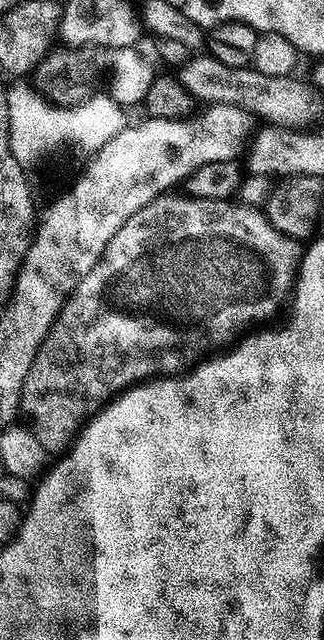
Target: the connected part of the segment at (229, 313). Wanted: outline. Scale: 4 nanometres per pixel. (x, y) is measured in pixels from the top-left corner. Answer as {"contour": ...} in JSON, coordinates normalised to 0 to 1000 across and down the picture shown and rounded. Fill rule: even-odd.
{"contour":[[[537,305],[478,309],[438,328],[420,330],[395,342],[395,348],[383,348],[383,355],[370,355],[370,361],[358,361],[358,367],[346,367],[321,398],[309,398],[296,417],[284,417],[284,423],[272,423],[272,430],[259,430],[250,442],[207,464],[201,477],[167,498],[154,522],[130,531],[130,541],[117,545],[111,561],[99,567],[86,586],[74,591],[62,645],[71,653],[83,652],[77,656],[86,659],[90,670],[123,689],[123,698],[142,702],[145,709],[188,709],[231,688],[235,678],[253,666],[367,613],[364,595],[404,594],[401,597],[410,597],[417,594],[410,580],[389,577],[386,567],[377,566],[389,558],[389,539],[401,544],[404,555],[414,556],[420,581],[438,583],[448,577],[475,575],[488,575],[488,580],[512,580],[522,578],[512,575],[525,570],[525,552],[611,552],[620,548],[623,539],[636,545],[660,545],[670,539],[701,538],[698,541],[707,541],[738,525],[731,520],[744,514],[759,514],[769,508],[790,506],[793,502],[821,502],[830,495],[852,494],[867,486],[870,475],[880,470],[886,475],[898,469],[910,455],[920,416],[932,406],[935,391],[910,372],[877,367],[864,361],[852,361],[852,355],[840,355],[840,348],[806,325],[781,327],[772,320],[710,320],[722,317],[707,313],[657,314],[596,305],[531,306]]]}

